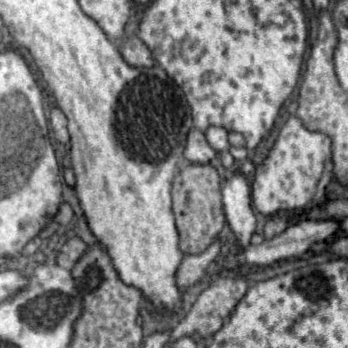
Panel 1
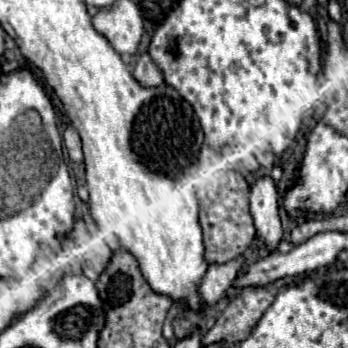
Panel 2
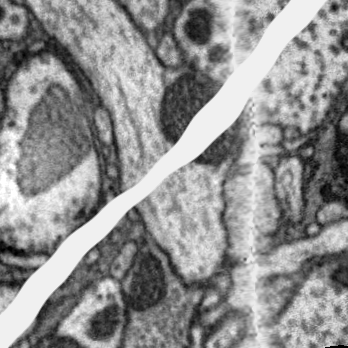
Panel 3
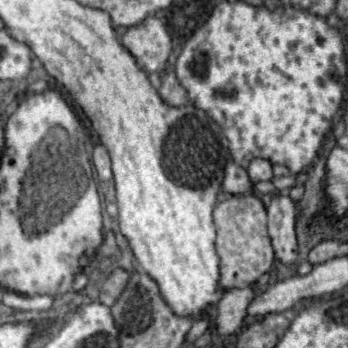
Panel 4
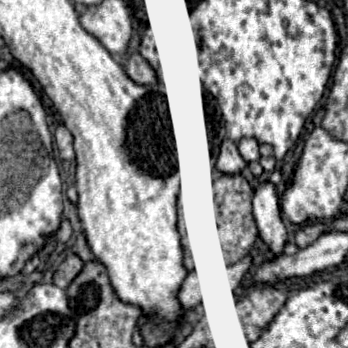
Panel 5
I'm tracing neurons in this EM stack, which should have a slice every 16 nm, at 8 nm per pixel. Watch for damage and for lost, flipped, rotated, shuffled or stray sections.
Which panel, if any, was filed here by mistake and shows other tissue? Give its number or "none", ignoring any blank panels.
none

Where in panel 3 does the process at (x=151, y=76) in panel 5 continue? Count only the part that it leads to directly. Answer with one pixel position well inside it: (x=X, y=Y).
(x=168, y=52)

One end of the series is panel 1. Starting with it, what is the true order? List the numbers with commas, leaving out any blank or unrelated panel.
1, 5, 2, 4, 3

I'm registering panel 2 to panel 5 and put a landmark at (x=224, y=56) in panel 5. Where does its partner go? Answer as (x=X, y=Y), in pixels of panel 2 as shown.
(x=200, y=63)

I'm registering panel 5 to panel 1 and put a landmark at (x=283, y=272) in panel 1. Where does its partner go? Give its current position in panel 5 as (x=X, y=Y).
(x=322, y=281)

